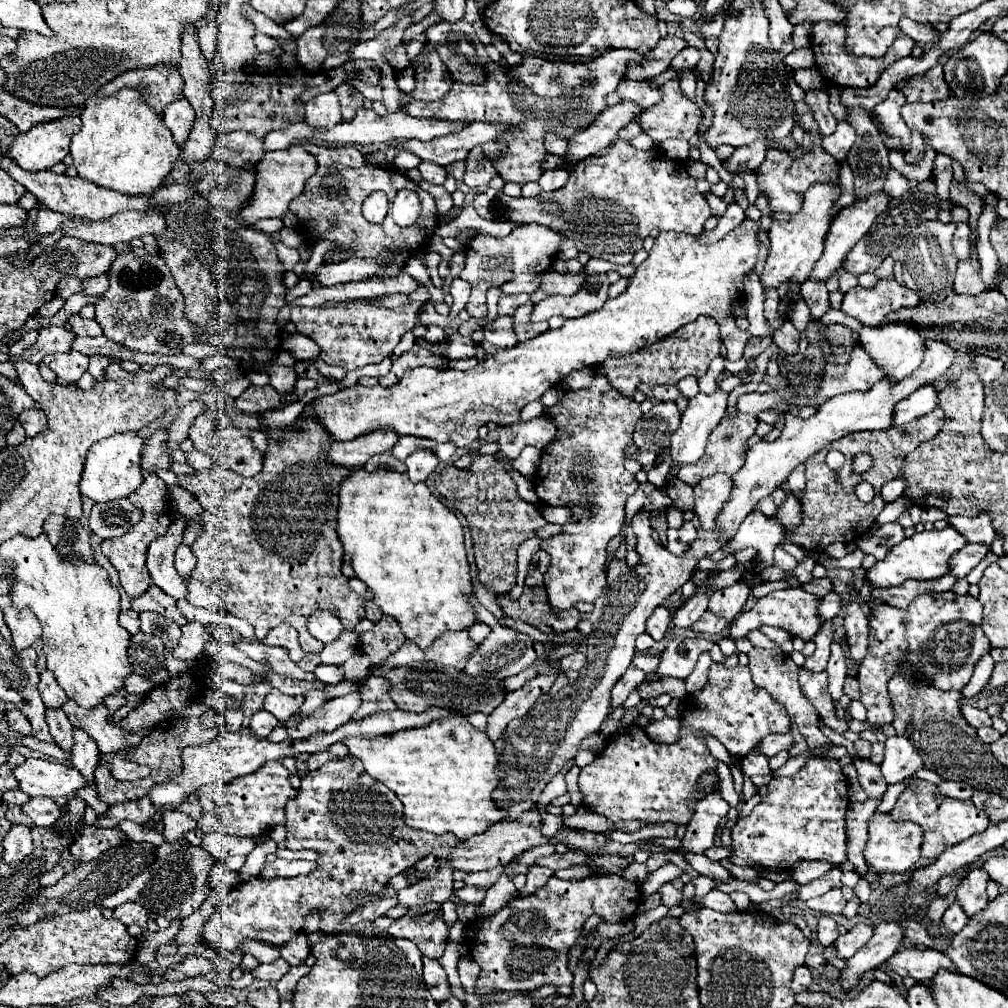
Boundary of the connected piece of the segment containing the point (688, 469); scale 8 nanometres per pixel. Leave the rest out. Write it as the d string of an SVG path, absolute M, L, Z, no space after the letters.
M737 413L737 415L725 415L721 419L721 423L715 427L713 435L709 437L709 445L705 449L705 455L693 463L693 465L679 465L679 471L675 473L677 479L681 479L683 483L695 487L701 479L717 473L717 471L737 471L741 467L741 463L745 463L745 449L747 449L747 441L751 435L755 435L759 421L753 415L745 415L745 413Z

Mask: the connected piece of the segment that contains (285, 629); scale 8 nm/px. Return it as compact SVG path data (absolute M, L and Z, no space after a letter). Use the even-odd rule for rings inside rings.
M281 623L271 629L262 643L269 646L279 646L289 651L290 659L297 663L305 653L301 650L297 631L287 623Z

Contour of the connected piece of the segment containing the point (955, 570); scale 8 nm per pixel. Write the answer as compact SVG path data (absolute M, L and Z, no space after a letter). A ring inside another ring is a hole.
M965 545L957 555L951 559L951 575L957 575L957 579L965 579L973 567L979 565L979 561L989 553L985 545Z

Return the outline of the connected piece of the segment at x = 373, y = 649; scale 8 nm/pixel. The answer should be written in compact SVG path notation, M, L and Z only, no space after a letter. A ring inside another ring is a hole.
M381 617L371 631L363 633L359 639L359 647L371 659L371 667L385 663L385 659L395 653L405 643L405 635L401 633L397 621L393 617Z

